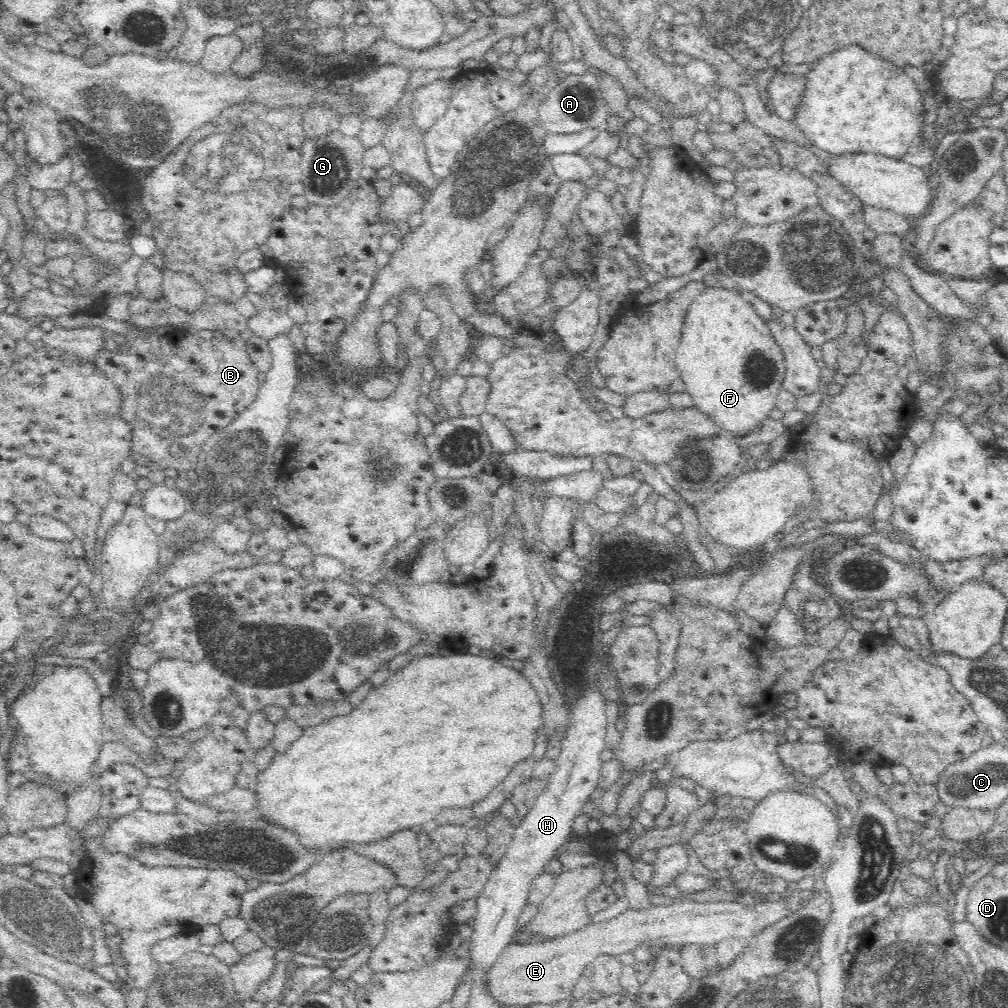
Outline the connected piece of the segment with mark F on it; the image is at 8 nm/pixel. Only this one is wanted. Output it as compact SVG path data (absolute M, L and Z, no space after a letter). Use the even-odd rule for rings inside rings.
M708 287L700 296L697 296L687 312L681 341L675 352L675 361L678 372L680 373L679 380L683 381L686 385L686 392L692 397L694 409L700 411L708 420L712 421L713 424L717 426L716 431L726 434L732 432L734 437L745 437L754 434L761 428L764 422L770 418L770 412L776 408L778 402L776 396L778 396L778 393L780 393L782 389L780 386L783 384L785 374L784 357L782 356L778 343L776 343L776 340L772 337L770 329L766 326L766 323L764 323L764 319L758 316L758 314L754 312L754 309L752 309L752 306L746 301L746 295L741 296L734 290L720 289L720 287Z

